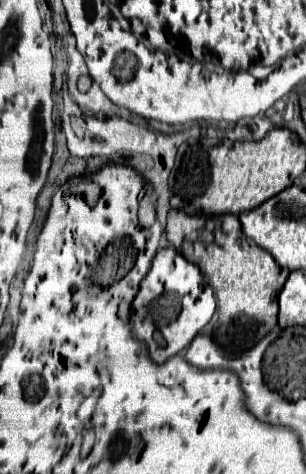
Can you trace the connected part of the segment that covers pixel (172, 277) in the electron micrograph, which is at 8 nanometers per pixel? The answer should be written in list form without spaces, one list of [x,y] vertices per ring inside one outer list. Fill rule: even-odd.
[[[162,248],[154,258],[148,276],[142,280],[138,296],[132,302],[132,330],[138,340],[148,344],[150,358],[156,364],[162,364],[192,342],[192,338],[210,322],[214,310],[214,292],[206,284],[200,268],[188,262],[174,248]]]

